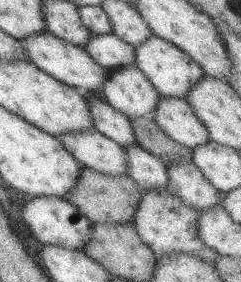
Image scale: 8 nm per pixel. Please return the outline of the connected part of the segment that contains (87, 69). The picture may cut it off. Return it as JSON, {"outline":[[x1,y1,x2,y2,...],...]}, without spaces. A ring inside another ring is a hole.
{"outline":[[48,31,28,36,20,40,24,53,26,53,26,61,38,68,41,72,52,76,62,84,74,87,76,90,84,93,98,94,102,89,102,83,105,82,105,74,109,72,103,67,98,65,88,52,84,51,82,47,76,44,70,44,65,40,59,39]]}

